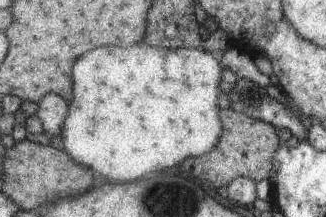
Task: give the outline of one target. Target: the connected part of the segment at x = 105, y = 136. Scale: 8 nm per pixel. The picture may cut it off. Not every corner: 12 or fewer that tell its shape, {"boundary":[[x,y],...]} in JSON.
{"boundary":[[94,49],[60,131],[134,181],[217,148],[218,59]]}

